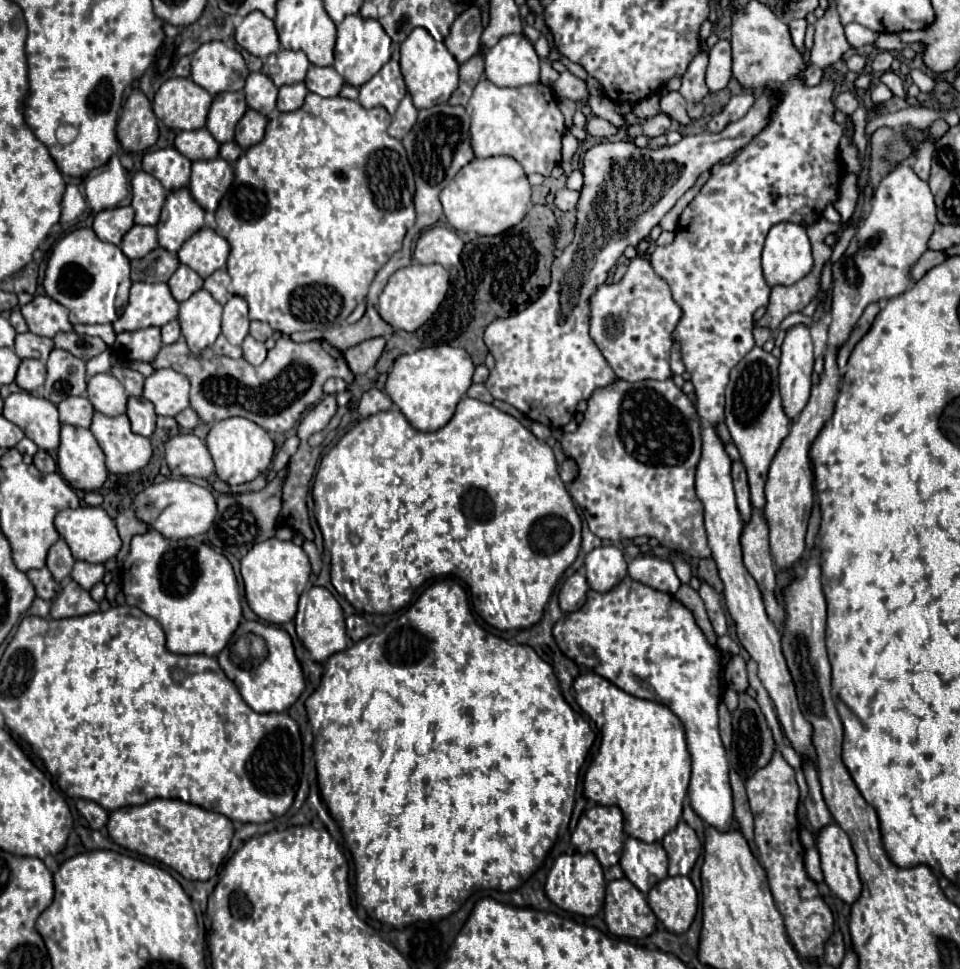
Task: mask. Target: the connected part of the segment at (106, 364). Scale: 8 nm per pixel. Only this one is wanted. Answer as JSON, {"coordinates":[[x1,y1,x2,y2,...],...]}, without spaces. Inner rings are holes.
{"coordinates":[[107,349,101,355,87,361,87,375,93,377,97,373,107,373,111,369,111,365,113,365,113,353]]}

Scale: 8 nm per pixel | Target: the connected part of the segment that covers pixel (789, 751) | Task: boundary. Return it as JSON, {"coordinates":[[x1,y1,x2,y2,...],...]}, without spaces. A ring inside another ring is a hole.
{"coordinates":[[785,745,785,747,781,749,781,755,783,755,783,759,785,759,791,767,795,767,797,771,801,771,801,767,803,767,803,765,801,765,801,759,799,759,799,755,795,753,795,749,793,749,791,745]]}

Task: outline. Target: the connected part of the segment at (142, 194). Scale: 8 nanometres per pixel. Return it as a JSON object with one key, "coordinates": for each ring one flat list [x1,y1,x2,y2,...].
{"coordinates":[[137,171,131,179,133,201,131,207,135,209,135,223,137,225,157,225,161,207,165,203,167,191,165,187,145,171]]}

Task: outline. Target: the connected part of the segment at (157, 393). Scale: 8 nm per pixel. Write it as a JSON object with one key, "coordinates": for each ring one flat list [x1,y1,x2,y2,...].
{"coordinates":[[157,369,145,379,143,397,155,405,157,415,175,417,189,407,189,381,173,369]]}

